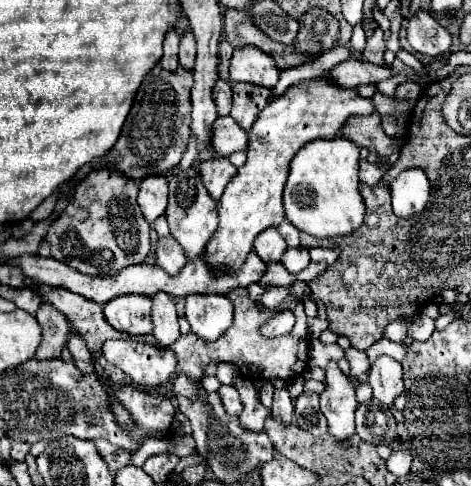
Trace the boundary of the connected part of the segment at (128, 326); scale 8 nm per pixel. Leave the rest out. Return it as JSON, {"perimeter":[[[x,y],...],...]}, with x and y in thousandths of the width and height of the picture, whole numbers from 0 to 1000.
{"perimeter":[[[246,609],[221,630],[221,654],[238,675],[255,683],[285,691],[318,687],[318,626],[323,617],[314,609]]]}

